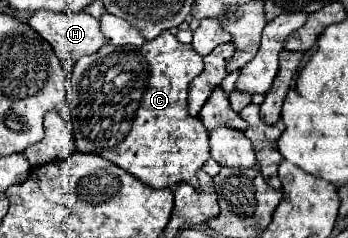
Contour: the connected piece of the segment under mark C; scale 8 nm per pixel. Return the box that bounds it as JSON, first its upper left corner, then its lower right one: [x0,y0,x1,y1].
[59,31,211,189]

